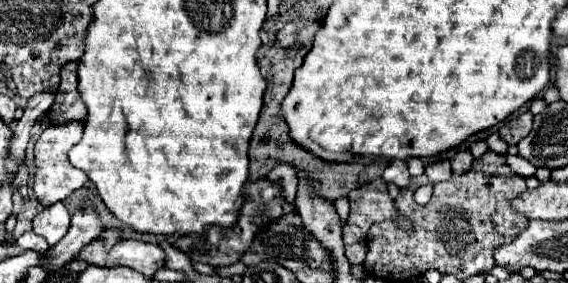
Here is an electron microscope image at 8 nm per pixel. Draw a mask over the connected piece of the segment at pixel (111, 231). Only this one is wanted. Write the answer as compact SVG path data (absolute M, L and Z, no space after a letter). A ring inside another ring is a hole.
M105 228L105 230L101 232L99 240L105 240L105 242L103 242L105 248L113 248L115 242L125 240L125 238L123 238L123 230L121 230L121 228Z

